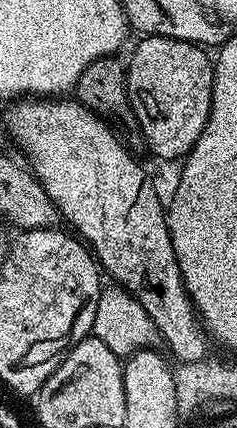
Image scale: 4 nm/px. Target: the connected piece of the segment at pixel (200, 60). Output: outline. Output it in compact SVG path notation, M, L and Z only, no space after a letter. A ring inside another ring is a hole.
M157 34L139 39L132 59L127 59L128 99L140 125L143 141L160 158L183 159L194 148L212 103L213 59L205 47Z

